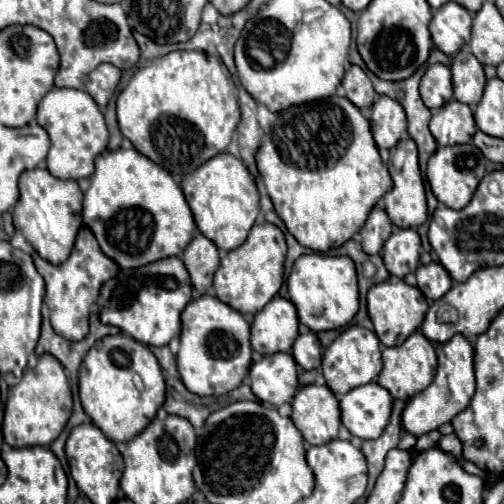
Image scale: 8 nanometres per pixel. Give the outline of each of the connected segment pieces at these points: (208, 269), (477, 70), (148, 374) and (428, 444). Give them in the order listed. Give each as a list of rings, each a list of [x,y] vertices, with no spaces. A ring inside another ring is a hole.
[[[202,234],[194,236],[194,240],[186,246],[182,260],[196,290],[204,292],[208,286],[212,286],[212,276],[218,268],[218,248],[214,242]]]
[[[464,46],[452,62],[452,84],[454,84],[454,96],[458,102],[464,102],[468,106],[476,106],[482,98],[486,76],[482,70],[482,64],[476,60],[476,56]]]
[[[122,332],[104,336],[100,342],[96,342],[96,346],[92,346],[92,350],[88,350],[86,358],[82,360],[80,400],[84,412],[112,442],[128,442],[140,434],[152,422],[156,410],[164,404],[164,394],[166,384],[156,356],[150,354],[148,346]]]
[[[430,430],[430,432],[426,432],[426,434],[422,434],[422,436],[418,436],[418,442],[416,442],[416,452],[422,452],[422,450],[428,450],[428,448],[432,448],[432,446],[436,446],[436,442],[442,438],[442,434],[438,432],[438,430]]]

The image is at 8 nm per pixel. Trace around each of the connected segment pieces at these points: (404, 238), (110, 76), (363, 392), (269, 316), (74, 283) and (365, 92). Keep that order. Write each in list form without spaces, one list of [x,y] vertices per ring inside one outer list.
[[[412,228],[394,230],[382,248],[382,258],[388,272],[396,278],[404,278],[416,272],[420,264],[420,236]]]
[[[100,64],[92,74],[88,74],[86,92],[94,98],[94,102],[104,108],[112,98],[116,86],[120,82],[120,70],[112,64]]]
[[[368,382],[340,400],[342,424],[362,440],[378,438],[392,412],[392,396],[378,382]]]
[[[274,296],[268,306],[264,306],[252,322],[252,350],[260,354],[276,354],[280,350],[290,352],[298,336],[298,314],[296,306]]]
[[[88,226],[80,228],[76,244],[72,248],[72,254],[68,256],[66,262],[52,266],[50,262],[42,260],[36,252],[32,254],[32,258],[34,258],[34,264],[36,264],[40,276],[44,278],[44,284],[46,284],[44,304],[50,310],[50,324],[52,324],[54,332],[66,340],[72,340],[72,342],[82,340],[88,334],[90,306],[96,302],[102,284],[108,278],[114,278],[118,274],[118,270],[120,270],[118,264],[100,250],[92,230]]]
[[[354,64],[348,66],[348,70],[342,78],[342,86],[346,90],[346,98],[352,104],[356,104],[358,108],[372,108],[372,102],[378,96],[372,88],[372,82],[364,74],[364,70],[360,66],[354,66]]]

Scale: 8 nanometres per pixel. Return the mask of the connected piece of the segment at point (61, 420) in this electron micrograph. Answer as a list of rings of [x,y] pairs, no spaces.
[[[42,354],[34,368],[24,370],[22,380],[10,388],[10,396],[4,410],[4,442],[22,448],[22,446],[48,446],[64,430],[72,414],[72,392],[64,372],[64,366],[52,356]]]

